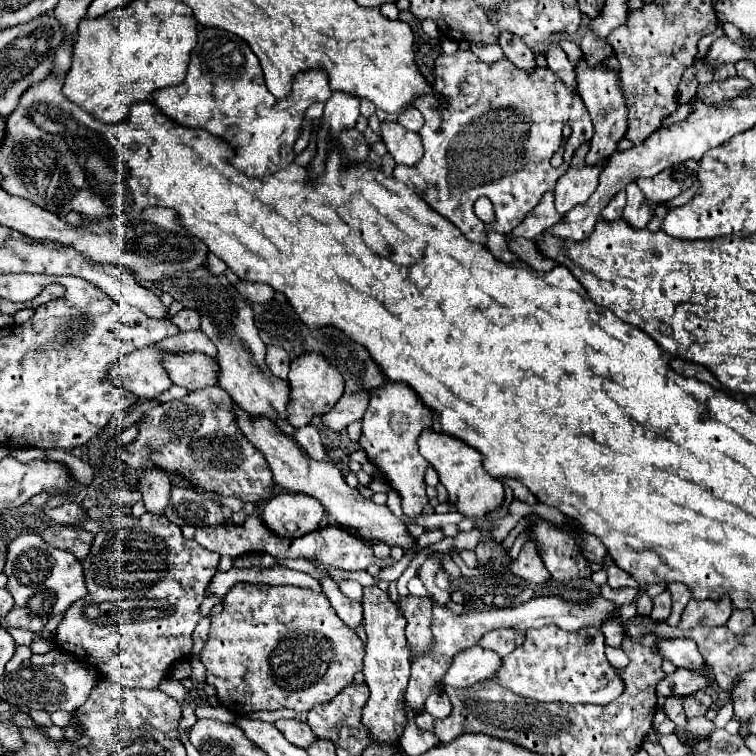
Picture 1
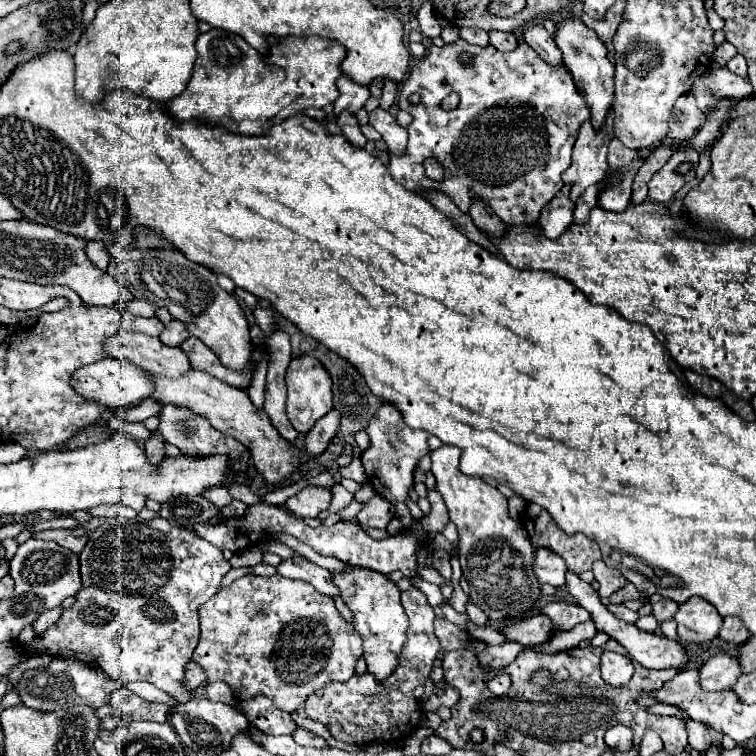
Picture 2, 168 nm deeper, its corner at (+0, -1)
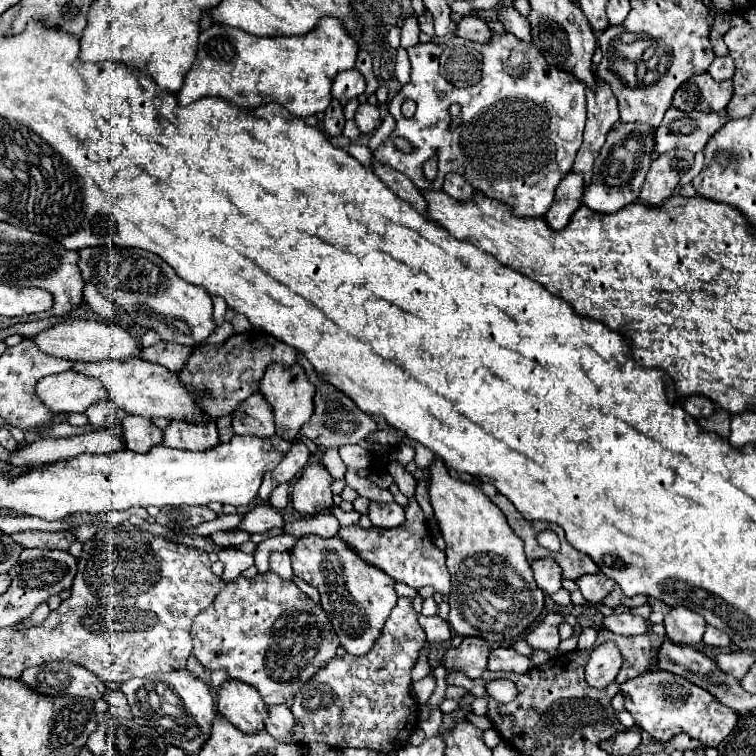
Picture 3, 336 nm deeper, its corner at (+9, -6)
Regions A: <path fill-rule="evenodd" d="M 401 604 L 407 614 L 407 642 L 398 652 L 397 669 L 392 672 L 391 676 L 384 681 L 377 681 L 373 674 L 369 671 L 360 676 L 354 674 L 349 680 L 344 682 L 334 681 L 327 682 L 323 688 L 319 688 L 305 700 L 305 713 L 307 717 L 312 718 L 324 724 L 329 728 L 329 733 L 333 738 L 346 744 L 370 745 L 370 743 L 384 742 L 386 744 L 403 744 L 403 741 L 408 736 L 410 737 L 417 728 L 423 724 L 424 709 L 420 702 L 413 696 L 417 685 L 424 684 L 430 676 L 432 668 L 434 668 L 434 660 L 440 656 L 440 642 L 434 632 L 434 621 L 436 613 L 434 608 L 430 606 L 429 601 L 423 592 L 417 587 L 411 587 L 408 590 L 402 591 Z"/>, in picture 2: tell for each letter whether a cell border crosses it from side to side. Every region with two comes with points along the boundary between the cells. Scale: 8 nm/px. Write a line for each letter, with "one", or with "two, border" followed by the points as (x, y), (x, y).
A: one

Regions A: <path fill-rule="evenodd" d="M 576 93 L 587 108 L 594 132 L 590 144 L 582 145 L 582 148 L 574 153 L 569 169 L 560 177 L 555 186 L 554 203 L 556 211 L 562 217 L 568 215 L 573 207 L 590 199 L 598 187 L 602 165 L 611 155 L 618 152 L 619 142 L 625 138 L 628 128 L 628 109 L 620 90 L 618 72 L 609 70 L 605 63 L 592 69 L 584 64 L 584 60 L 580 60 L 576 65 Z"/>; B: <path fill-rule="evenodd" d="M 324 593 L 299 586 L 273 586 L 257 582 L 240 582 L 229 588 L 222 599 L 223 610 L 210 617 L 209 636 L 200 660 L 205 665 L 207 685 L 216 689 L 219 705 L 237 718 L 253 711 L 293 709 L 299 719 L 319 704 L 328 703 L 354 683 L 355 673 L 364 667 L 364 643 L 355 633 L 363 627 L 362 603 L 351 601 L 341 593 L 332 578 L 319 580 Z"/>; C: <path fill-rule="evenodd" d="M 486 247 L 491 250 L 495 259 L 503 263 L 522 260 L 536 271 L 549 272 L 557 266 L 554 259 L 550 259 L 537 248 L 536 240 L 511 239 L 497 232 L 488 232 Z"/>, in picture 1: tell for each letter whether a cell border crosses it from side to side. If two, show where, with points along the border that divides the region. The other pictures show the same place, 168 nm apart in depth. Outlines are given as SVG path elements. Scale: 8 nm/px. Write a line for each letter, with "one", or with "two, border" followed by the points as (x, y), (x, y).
A: two, border (590, 144), (584, 161), (589, 166), (601, 166)
B: two, border (324, 593), (338, 618), (354, 631)
C: two, border (506, 236), (505, 242), (519, 259)

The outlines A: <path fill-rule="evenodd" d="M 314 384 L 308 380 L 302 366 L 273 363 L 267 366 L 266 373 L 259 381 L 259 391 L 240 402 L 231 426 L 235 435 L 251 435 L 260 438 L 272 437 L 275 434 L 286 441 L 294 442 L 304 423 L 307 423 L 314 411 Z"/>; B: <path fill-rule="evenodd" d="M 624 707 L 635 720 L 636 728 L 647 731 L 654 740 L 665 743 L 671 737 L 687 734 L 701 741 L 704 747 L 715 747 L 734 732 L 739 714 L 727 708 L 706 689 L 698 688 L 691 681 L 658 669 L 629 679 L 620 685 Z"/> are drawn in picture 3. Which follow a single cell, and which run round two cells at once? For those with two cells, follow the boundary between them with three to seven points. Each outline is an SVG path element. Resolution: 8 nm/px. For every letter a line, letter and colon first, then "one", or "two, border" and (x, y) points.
A: two, border (260, 391), (272, 409), (275, 433)
B: one

